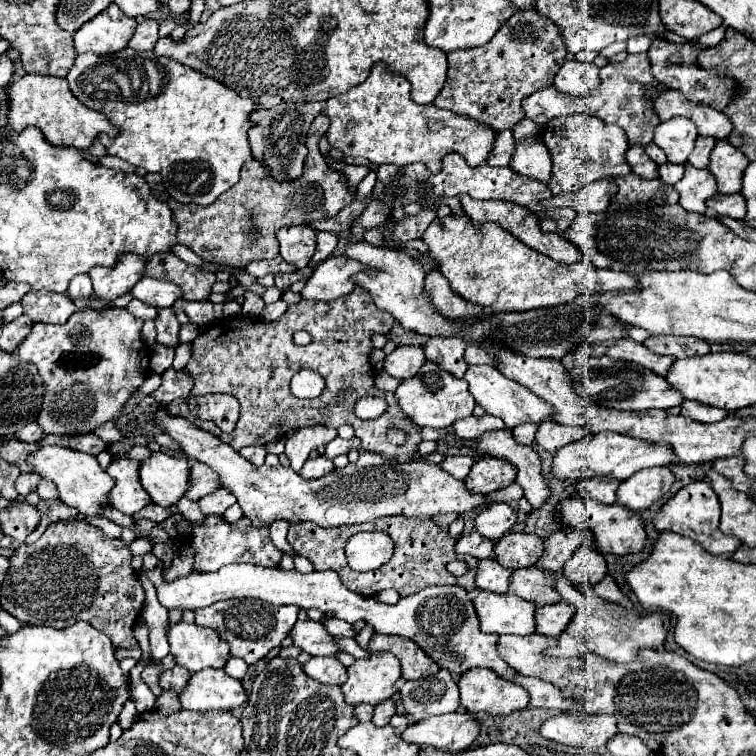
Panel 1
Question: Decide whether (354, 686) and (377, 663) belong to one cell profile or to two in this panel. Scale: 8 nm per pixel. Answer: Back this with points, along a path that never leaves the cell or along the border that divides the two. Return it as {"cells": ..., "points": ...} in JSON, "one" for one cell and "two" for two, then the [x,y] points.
{"cells":"one","points":[[370,677]]}

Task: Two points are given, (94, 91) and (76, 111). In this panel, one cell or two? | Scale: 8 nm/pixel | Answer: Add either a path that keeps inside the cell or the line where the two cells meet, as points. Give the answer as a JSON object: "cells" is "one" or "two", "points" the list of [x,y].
{"cells":"two","points":[[65,78],[68,81],[72,94],[84,106],[93,111],[103,112],[108,117],[108,120],[114,126],[117,126]]}

